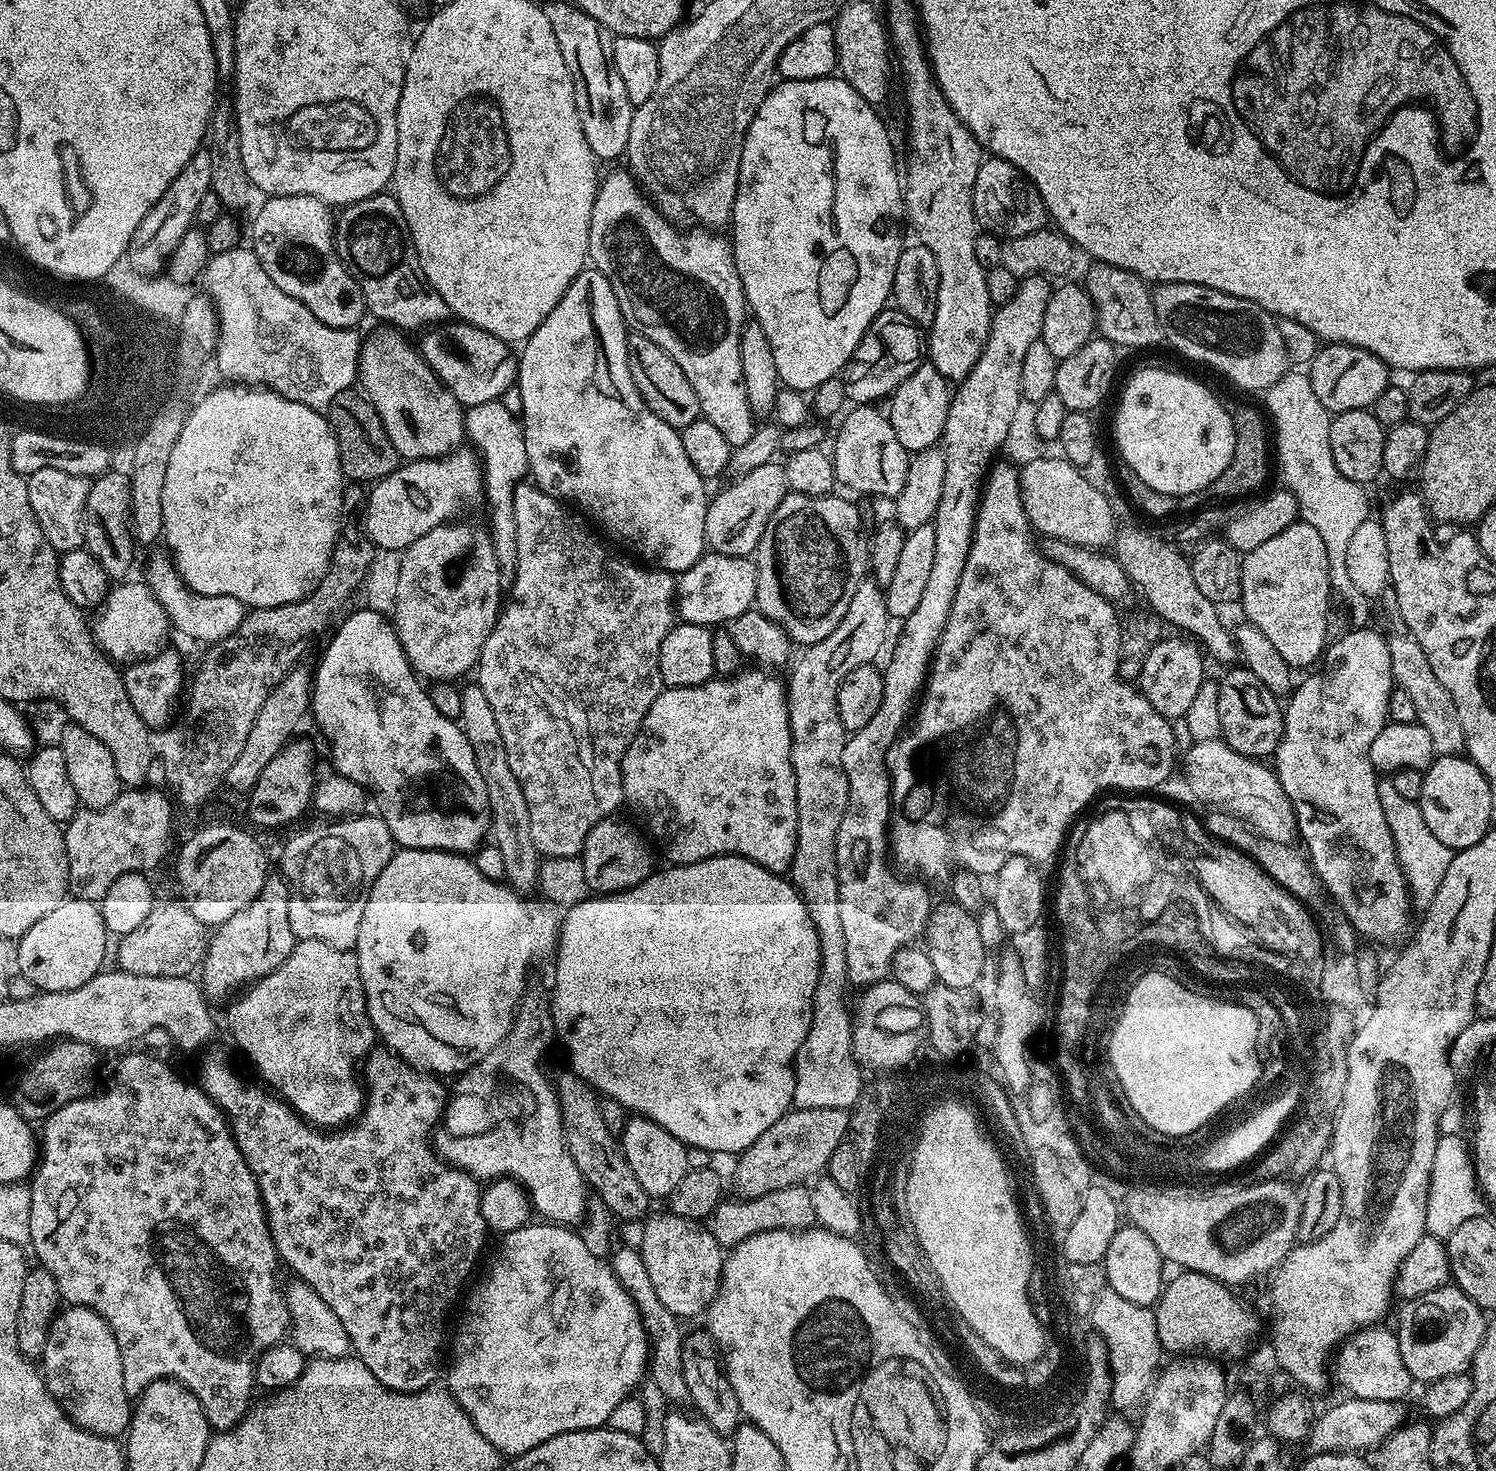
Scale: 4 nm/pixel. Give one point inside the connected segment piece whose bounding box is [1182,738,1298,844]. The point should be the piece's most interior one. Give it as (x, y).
(1216, 774)

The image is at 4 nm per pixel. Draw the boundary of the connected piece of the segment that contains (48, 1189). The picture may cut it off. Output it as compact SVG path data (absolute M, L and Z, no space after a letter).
M139 1050L139 1051L140 1051L140 1052L132 1052L132 1051L129 1051L129 1052L128 1052L128 1053L127 1053L127 1054L124 1054L124 1055L128 1055L128 1054L129 1054L129 1056L124 1056L124 1057L122 1057L122 1058L121 1058L121 1060L120 1060L120 1061L118 1061L118 1062L117 1062L117 1064L116 1064L116 1069L114 1069L114 1070L113 1070L113 1072L112 1072L112 1081L110 1081L110 1082L109 1082L109 1084L108 1084L108 1089L106 1089L106 1090L105 1090L105 1092L100 1092L100 1093L98 1093L98 1094L97 1094L97 1096L92 1096L92 1095L93 1095L93 1094L84 1094L84 1095L81 1095L81 1097L80 1097L80 1099L78 1099L78 1100L70 1100L70 1101L69 1101L69 1102L68 1102L68 1104L67 1104L67 1105L66 1105L66 1106L62 1106L62 1107L61 1107L61 1108L59 1108L59 1109L58 1109L58 1110L54 1110L54 1114L50 1114L50 1115L49 1115L49 1116L47 1116L47 1118L46 1118L46 1119L45 1119L45 1120L44 1120L44 1121L42 1121L42 1127L41 1127L41 1128L44 1128L44 1129L42 1129L42 1130L41 1130L41 1129L39 1129L39 1132L38 1132L38 1163L37 1163L37 1165L36 1165L36 1167L35 1167L35 1169L34 1169L34 1171L33 1171L33 1173L32 1173L32 1175L31 1175L31 1177L30 1177L30 1189L31 1189L31 1191L32 1191L32 1192L31 1192L31 1194L30 1194L30 1238L31 1238L31 1239L32 1239L32 1245L31 1245L31 1247L30 1247L30 1252L31 1252L31 1255L32 1255L32 1256L33 1256L33 1257L35 1257L35 1256L34 1256L34 1255L36 1255L36 1256L37 1256L37 1258L38 1258L38 1259L40 1259L40 1260L37 1260L37 1261L38 1261L38 1264L39 1264L39 1267L41 1267L41 1268L44 1268L44 1269L46 1269L46 1270L47 1270L47 1272L49 1272L49 1273L50 1273L50 1274L54 1274L54 1282L58 1282L58 1290L59 1290L59 1291L60 1291L60 1299L61 1299L61 1301L64 1301L64 1302L67 1302L67 1303L68 1303L68 1304L69 1304L69 1305L72 1305L72 1306L75 1306L75 1307L77 1307L77 1308L89 1308L89 1309L90 1309L90 1310L94 1310L94 1311L95 1311L95 1312L96 1312L96 1313L97 1313L97 1314L99 1314L99 1315L100 1315L100 1316L101 1316L101 1318L102 1318L102 1319L103 1319L103 1320L105 1320L105 1322L107 1322L107 1323L108 1323L108 1325L109 1325L109 1326L110 1326L110 1330L111 1330L111 1331L112 1331L112 1333L113 1333L113 1334L114 1334L114 1338L115 1338L115 1339L116 1339L116 1341L117 1341L117 1342L118 1342L118 1354L122 1354L122 1386L126 1386L126 1394L127 1394L127 1395L128 1395L128 1397L129 1397L129 1398L139 1398L139 1396L141 1396L141 1395L142 1395L142 1393L144 1393L144 1391L145 1391L145 1390L146 1390L146 1386L150 1386L150 1385L151 1385L151 1384L153 1384L153 1383L154 1383L154 1382L158 1382L158 1381L159 1381L159 1380L176 1380L176 1381L177 1381L177 1382L178 1382L178 1383L180 1383L180 1384L185 1384L185 1385L186 1385L186 1386L187 1386L187 1387L188 1387L188 1389L190 1389L190 1391L191 1391L191 1392L192 1392L192 1393L193 1393L193 1394L194 1394L194 1398L198 1398L198 1402L199 1402L199 1403L200 1403L200 1405L201 1405L201 1406L202 1406L202 1410L203 1410L203 1411L204 1411L204 1413L205 1413L205 1414L206 1414L206 1418L207 1418L207 1419L208 1419L208 1427L209 1427L209 1429L212 1429L212 1430L215 1430L215 1431L216 1431L216 1432L226 1432L226 1431L228 1431L228 1429L229 1429L229 1428L234 1428L234 1427L236 1427L236 1425L237 1425L237 1424L239 1424L239 1423L240 1423L240 1421L241 1421L241 1420L243 1420L243 1419L244 1419L244 1416L245 1416L245 1414L247 1414L247 1412L248 1412L248 1410L249 1410L249 1408L251 1408L251 1407L252 1407L252 1405L253 1405L253 1403L254 1403L254 1397L252 1397L252 1388L253 1388L253 1389L255 1389L255 1388L256 1388L256 1387L257 1387L257 1382L256 1382L256 1362L257 1362L257 1360L259 1360L259 1359L260 1359L260 1356L261 1356L261 1354L263 1354L263 1353L264 1353L264 1352L265 1352L265 1351L266 1351L266 1350L270 1350L270 1349L271 1349L271 1348L272 1348L272 1347L274 1347L274 1345L276 1345L276 1344L279 1344L279 1343L281 1343L281 1341L283 1341L283 1340L284 1340L284 1339L285 1339L285 1337L287 1337L287 1336L288 1336L288 1335L289 1335L289 1332L290 1332L290 1321L289 1321L289 1319L288 1319L288 1302L287 1302L287 1299L286 1299L286 1292L285 1292L285 1289L284 1289L284 1288L283 1288L283 1287L282 1287L282 1284L281 1284L281 1288L280 1288L280 1280L279 1280L279 1278L278 1278L278 1277L276 1277L276 1264L277 1264L277 1265L278 1265L278 1255L277 1255L277 1253L276 1253L276 1246L275 1246L275 1242L274 1242L274 1241L272 1241L272 1235L271 1235L271 1234L270 1234L270 1230L269 1230L269 1229L268 1229L268 1214L267 1214L267 1212L265 1212L265 1210L264 1210L264 1203L263 1203L263 1202L262 1202L262 1198L261 1198L261 1197L260 1197L260 1191L259 1191L259 1190L258 1190L258 1182L257 1182L257 1181L256 1181L256 1179L255 1179L255 1178L254 1178L254 1174L253 1174L253 1173L252 1173L252 1171L251 1171L251 1170L250 1170L250 1166L249 1166L249 1165L248 1165L248 1163L247 1163L247 1162L246 1162L246 1158L245 1158L245 1157L244 1157L244 1155L243 1155L243 1154L242 1154L242 1150L241 1150L241 1149L240 1149L240 1147L239 1147L239 1146L238 1146L238 1142L237 1142L237 1141L236 1141L236 1139L235 1139L235 1138L234 1138L234 1134L233 1134L233 1133L232 1133L232 1128L231 1128L231 1126L230 1126L230 1125L229 1125L229 1124L228 1124L228 1121L227 1121L227 1119L226 1119L226 1117L225 1117L225 1115L224 1115L224 1113L223 1113L223 1112L221 1112L221 1111L220 1111L220 1108L219 1108L219 1107L218 1107L218 1106L217 1106L217 1104L215 1104L215 1103L214 1103L214 1102L213 1102L213 1101L212 1101L212 1100L211 1100L211 1098L210 1098L210 1097L209 1097L209 1096L207 1096L207 1095L205 1095L205 1093L204 1093L204 1092L203 1092L203 1091L201 1091L201 1089L200 1089L200 1088L199 1088L199 1087L198 1087L198 1086L197 1086L197 1085L196 1085L196 1084L195 1084L195 1083L192 1083L192 1084L187 1084L187 1082L186 1082L186 1081L184 1081L184 1080L183 1080L183 1078L182 1078L182 1077L180 1077L180 1076L179 1076L179 1074L178 1074L178 1073L176 1073L176 1072L175 1072L175 1070L174 1070L174 1069L172 1069L172 1068L171 1068L171 1066L170 1066L170 1065L168 1065L168 1064L167 1064L167 1062L166 1062L166 1061L164 1061L164 1058L161 1058L161 1057L160 1057L160 1056L159 1056L159 1055L156 1055L156 1054L149 1054L149 1053L148 1053L148 1052L147 1052L147 1051L144 1051L144 1050Z

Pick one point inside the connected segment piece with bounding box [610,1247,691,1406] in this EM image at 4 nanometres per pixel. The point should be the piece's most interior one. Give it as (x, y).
(662, 1328)

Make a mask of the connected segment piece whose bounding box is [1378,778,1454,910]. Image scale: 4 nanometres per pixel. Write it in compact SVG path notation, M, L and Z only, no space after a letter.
M1391 778L1380 780L1378 794L1382 802L1382 814L1386 814L1386 826L1390 826L1390 834L1396 843L1396 853L1400 869L1404 871L1404 883L1408 885L1412 903L1417 909L1423 910L1434 902L1434 894L1438 894L1438 886L1442 886L1442 878L1446 878L1446 870L1450 870L1453 849L1442 846L1430 826L1426 826L1426 818L1422 818L1419 803L1402 794L1394 787Z

